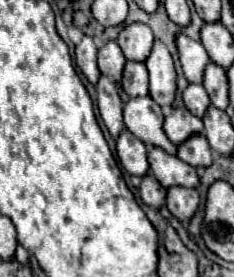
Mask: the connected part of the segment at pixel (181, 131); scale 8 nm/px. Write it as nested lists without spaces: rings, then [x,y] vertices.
[[[175,109],[171,115],[165,117],[165,133],[175,145],[181,145],[183,141],[187,141],[193,135],[199,135],[201,131],[203,121],[187,109]]]

